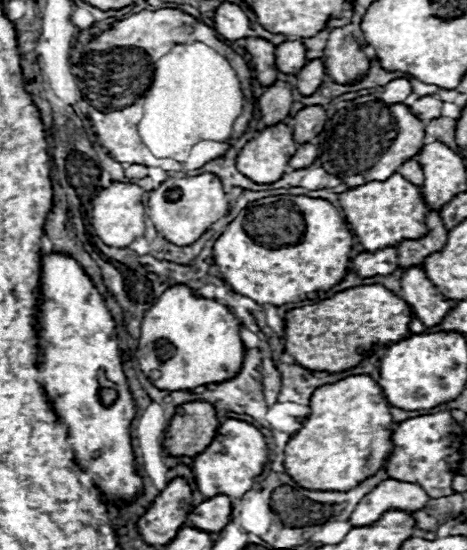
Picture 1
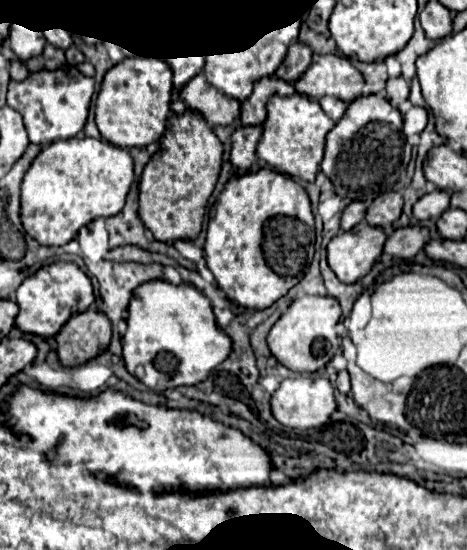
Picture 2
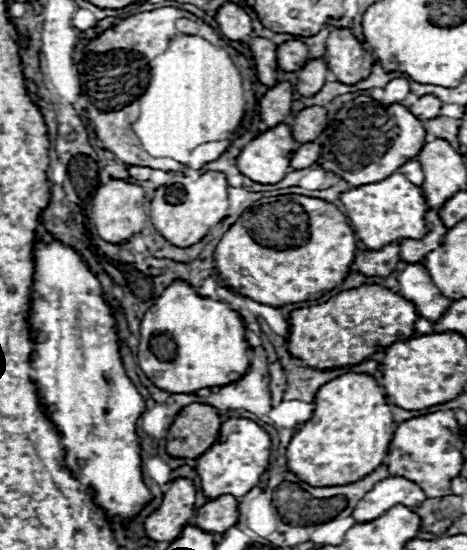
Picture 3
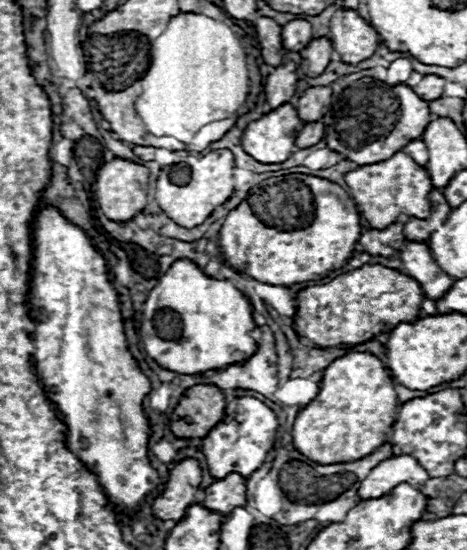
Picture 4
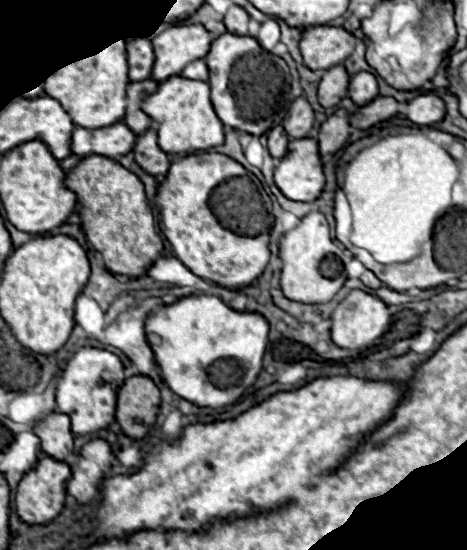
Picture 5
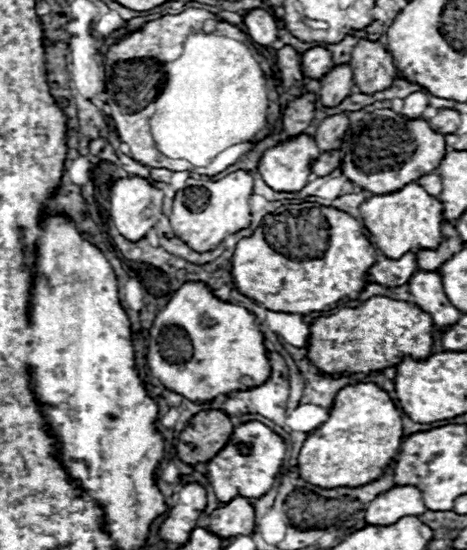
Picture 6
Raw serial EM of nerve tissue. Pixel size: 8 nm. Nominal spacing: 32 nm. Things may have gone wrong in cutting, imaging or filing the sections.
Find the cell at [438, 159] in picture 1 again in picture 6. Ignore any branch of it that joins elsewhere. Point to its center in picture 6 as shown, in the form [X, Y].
[463, 185]

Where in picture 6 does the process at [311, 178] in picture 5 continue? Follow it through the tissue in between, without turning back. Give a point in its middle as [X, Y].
[286, 169]

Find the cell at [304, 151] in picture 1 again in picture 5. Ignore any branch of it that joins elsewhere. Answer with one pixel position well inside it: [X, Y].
[277, 136]

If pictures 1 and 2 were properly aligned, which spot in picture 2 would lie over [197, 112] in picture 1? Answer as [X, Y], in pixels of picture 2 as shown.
[401, 320]

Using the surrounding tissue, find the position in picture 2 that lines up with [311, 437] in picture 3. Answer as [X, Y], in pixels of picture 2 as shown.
[71, 219]

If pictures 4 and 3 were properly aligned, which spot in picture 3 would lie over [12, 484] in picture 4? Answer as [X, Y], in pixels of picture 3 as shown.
[8, 504]

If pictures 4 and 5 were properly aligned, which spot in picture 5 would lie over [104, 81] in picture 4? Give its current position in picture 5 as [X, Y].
[452, 265]

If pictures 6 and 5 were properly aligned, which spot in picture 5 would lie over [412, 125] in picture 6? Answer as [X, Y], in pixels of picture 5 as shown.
[254, 49]

